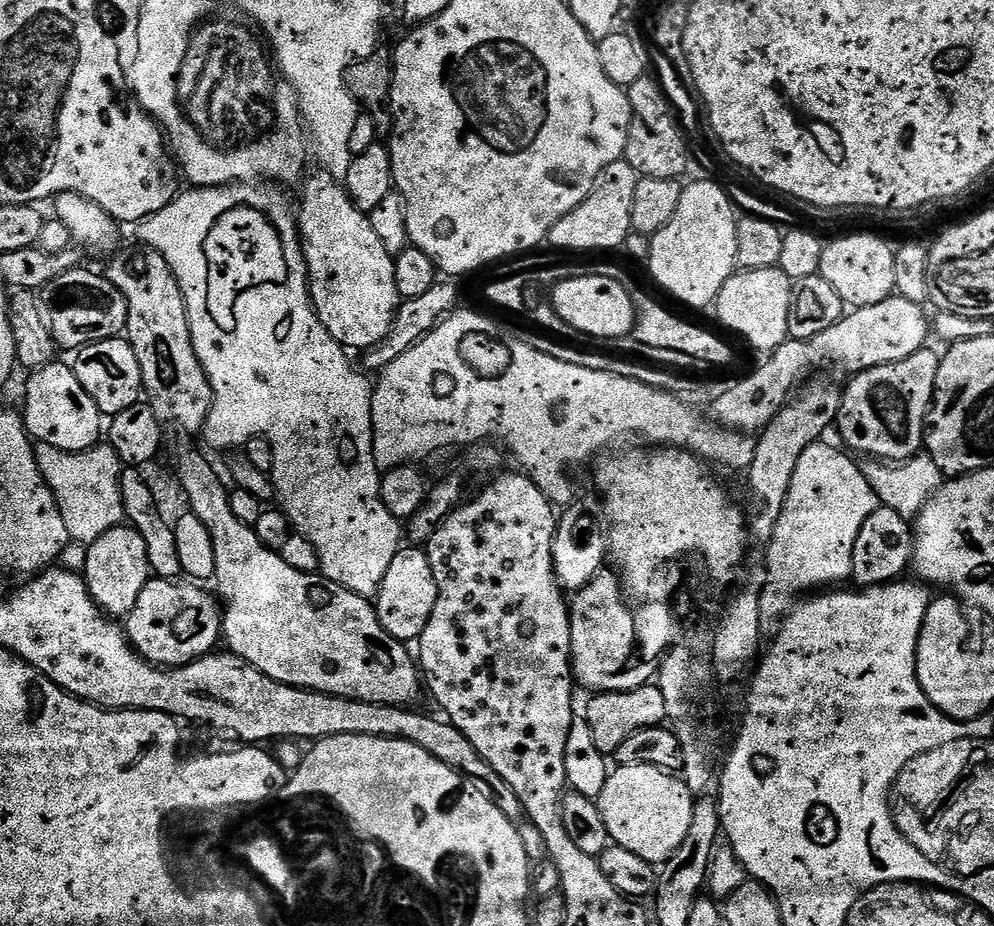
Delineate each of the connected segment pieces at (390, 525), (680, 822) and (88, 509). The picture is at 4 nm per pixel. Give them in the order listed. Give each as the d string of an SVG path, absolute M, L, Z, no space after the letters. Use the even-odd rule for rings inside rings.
M237 182L235 184L223 184L220 188L198 188L193 187L192 192L181 191L176 199L171 200L169 204L162 210L158 210L158 214L149 216L147 220L135 225L134 232L141 245L146 248L153 248L158 250L166 258L166 262L170 266L170 270L174 274L174 278L178 282L178 286L184 295L186 302L186 310L188 311L188 321L190 322L190 334L192 335L192 345L198 354L198 358L202 362L204 372L208 376L208 381L212 387L212 409L208 411L208 420L204 423L202 429L202 437L212 448L240 448L247 440L252 440L255 436L265 436L268 439L268 444L272 447L272 472L270 468L270 479L274 485L275 495L280 496L280 500L284 503L282 506L283 511L288 517L288 522L294 529L295 535L306 538L306 542L310 542L310 546L314 546L314 550L318 550L318 562L320 563L320 572L330 582L338 582L338 586L342 586L346 590L350 590L354 594L365 598L375 597L376 591L382 586L382 578L386 578L386 570L390 570L390 562L394 562L394 558L401 550L402 541L402 524L401 521L396 519L394 514L390 514L390 510L386 506L386 502L380 497L380 486L382 483L382 473L378 465L374 462L374 442L372 441L372 390L374 387L373 381L370 379L359 367L355 368L354 365L348 361L349 353L340 345L337 340L332 337L326 330L326 326L322 326L322 322L318 318L318 314L312 308L312 299L308 296L308 267L304 265L304 250L302 241L300 239L300 230L298 227L297 217L294 215L294 208L288 205L288 200L282 193L276 189L276 186L269 186L264 182ZM212 252L224 252L224 260L216 260L216 256Z
M621 764L609 771L598 803L611 843L631 850L638 858L646 858L646 862L662 866L686 839L694 797L679 775L645 764Z
M101 442L85 452L63 452L45 444L36 444L35 450L38 470L42 470L58 502L69 541L76 543L77 540L81 546L87 546L102 538L106 530L119 528L125 523L120 477L114 472L112 476L114 453L107 443Z

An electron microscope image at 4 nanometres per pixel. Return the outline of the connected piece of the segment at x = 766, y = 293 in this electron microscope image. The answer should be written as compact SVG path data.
M779 266L766 270L737 270L717 294L714 311L717 318L730 331L737 332L750 347L771 354L790 338L788 327L793 283Z

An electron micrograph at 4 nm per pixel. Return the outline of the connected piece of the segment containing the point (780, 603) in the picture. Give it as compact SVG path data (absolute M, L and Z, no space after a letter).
M817 442L802 450L802 458L798 458L798 466L794 466L794 478L790 478L784 509L776 523L772 540L766 546L768 568L764 572L764 583L760 589L761 630L764 634L775 633L784 617L801 598L829 586L843 585L840 583L851 577L854 542L858 542L858 534L866 518L870 518L870 514L881 507L880 499L874 490L870 490L870 482L866 482L863 467L859 463L855 464L847 451L839 452L834 445L824 443Z

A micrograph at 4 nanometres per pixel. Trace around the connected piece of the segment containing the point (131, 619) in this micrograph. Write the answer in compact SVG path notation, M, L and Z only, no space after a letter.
M149 579L148 585L138 594L138 602L134 602L134 610L126 618L126 631L128 640L133 648L144 657L145 660L161 668L181 668L192 660L199 660L213 651L212 648L222 636L222 608L219 603L212 601L208 592L203 592L203 587L192 582L183 582L179 579L161 580Z

